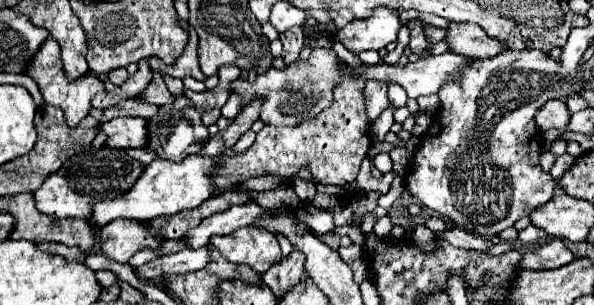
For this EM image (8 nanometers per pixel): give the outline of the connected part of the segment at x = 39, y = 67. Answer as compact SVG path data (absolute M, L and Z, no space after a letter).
M52 38L44 40L44 44L42 44L40 50L36 52L36 56L32 58L32 64L28 64L28 72L24 72L24 74L30 76L30 78L38 84L38 88L40 88L42 98L44 98L46 104L52 104L52 106L56 106L56 108L62 108L64 120L66 120L66 124L72 126L72 128L74 128L84 116L88 116L88 112L90 112L90 100L94 98L94 94L100 92L100 90L104 90L102 80L98 80L98 78L92 76L92 74L86 74L86 76L82 76L80 80L68 80L68 78L64 76L64 72L62 72L62 60L60 60L60 46L58 46L56 40L52 40Z

